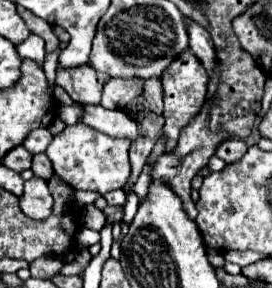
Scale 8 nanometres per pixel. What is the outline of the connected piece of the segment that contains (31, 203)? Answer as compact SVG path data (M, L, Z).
M36 176L24 182L24 194L20 196L20 206L28 218L46 220L54 208L54 198L48 190L48 184Z

